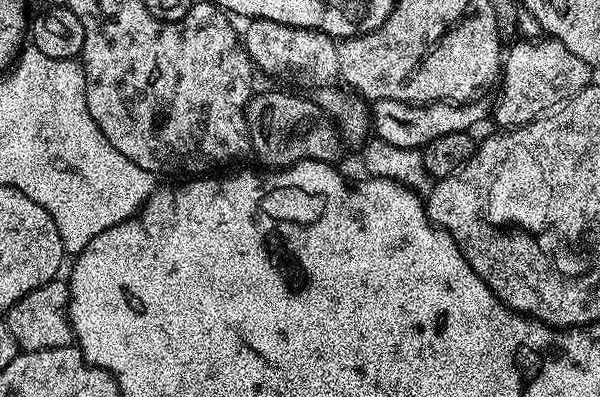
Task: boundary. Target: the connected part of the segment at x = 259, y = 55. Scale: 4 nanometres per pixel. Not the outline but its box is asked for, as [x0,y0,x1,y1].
[240,19,339,86]

